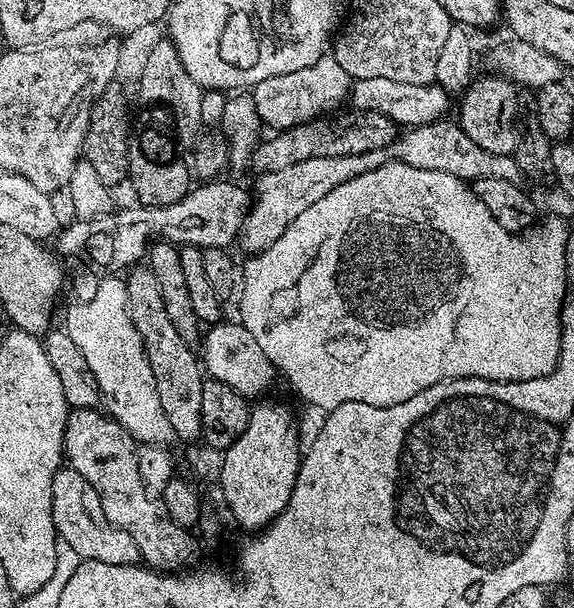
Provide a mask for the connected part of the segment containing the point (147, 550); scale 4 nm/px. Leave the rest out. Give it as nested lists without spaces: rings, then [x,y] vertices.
[[[101,409],[74,410],[69,415],[66,424],[66,439],[64,458],[68,466],[80,473],[83,478],[92,484],[96,492],[99,493],[100,502],[103,505],[104,513],[108,520],[123,529],[136,540],[136,546],[141,554],[141,561],[145,565],[163,572],[182,572],[193,567],[198,558],[199,539],[193,538],[191,531],[187,527],[176,524],[172,516],[168,516],[168,508],[162,503],[161,497],[151,494],[150,490],[140,480],[140,464],[138,463],[139,443],[134,441],[133,436],[113,418],[105,413],[101,414]]]

